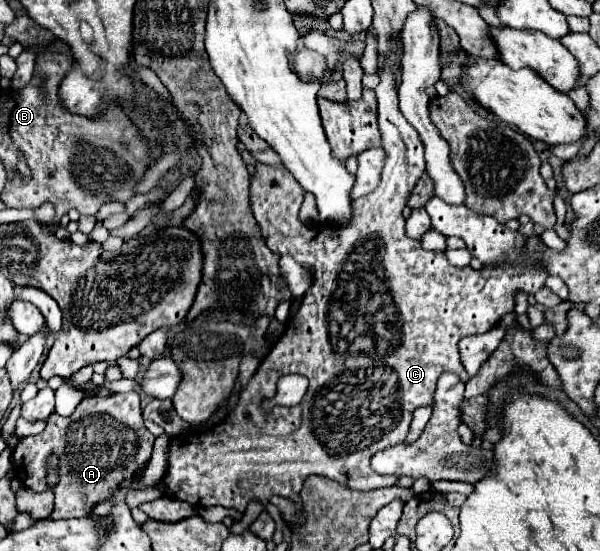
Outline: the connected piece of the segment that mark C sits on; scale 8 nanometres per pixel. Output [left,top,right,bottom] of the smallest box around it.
[126,66,548,526]

